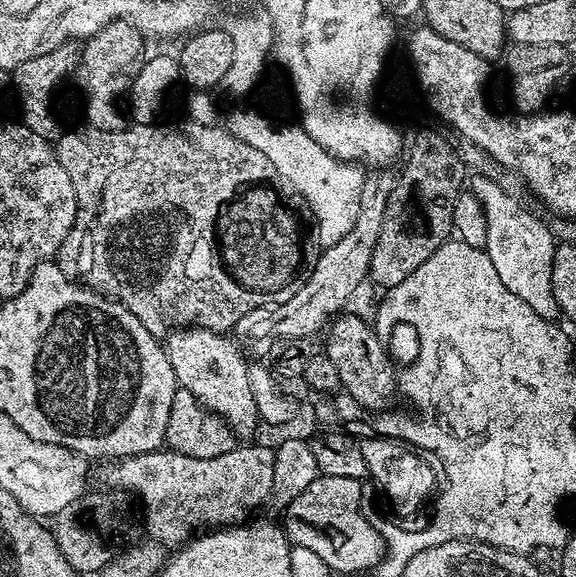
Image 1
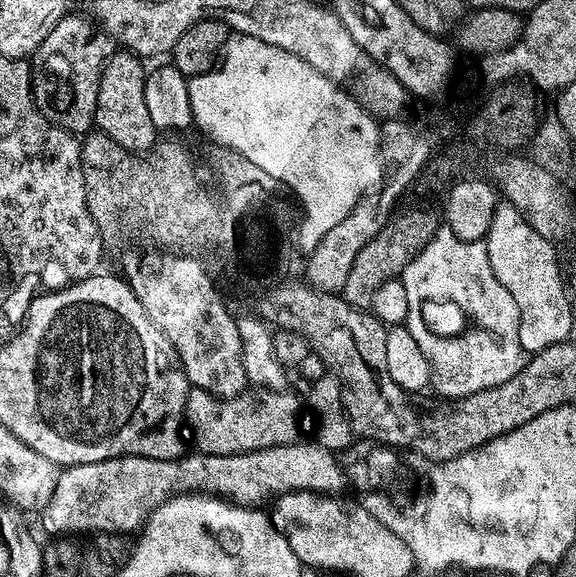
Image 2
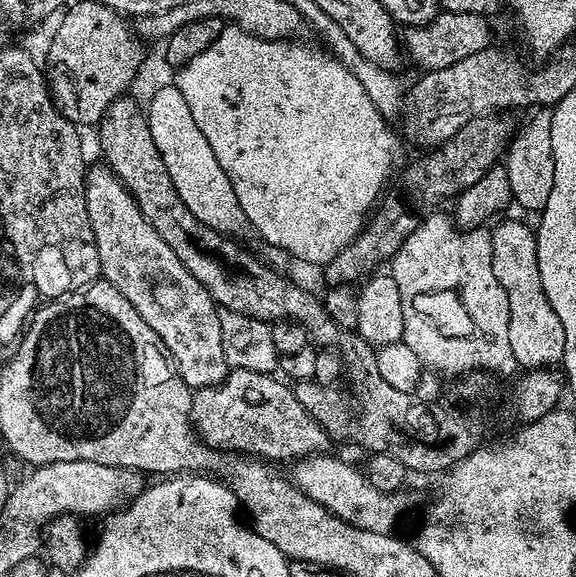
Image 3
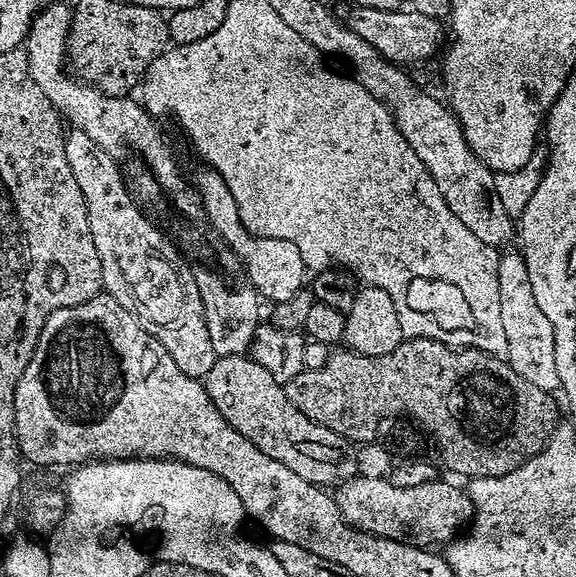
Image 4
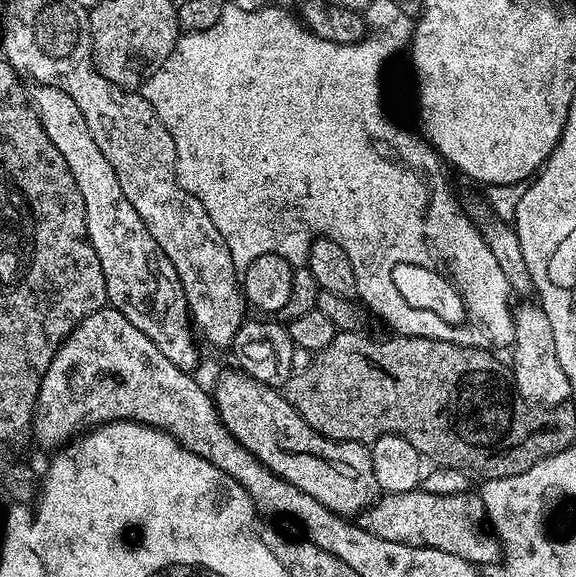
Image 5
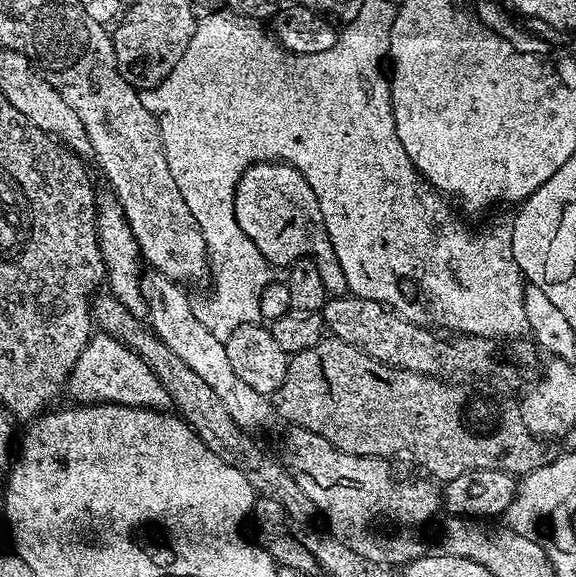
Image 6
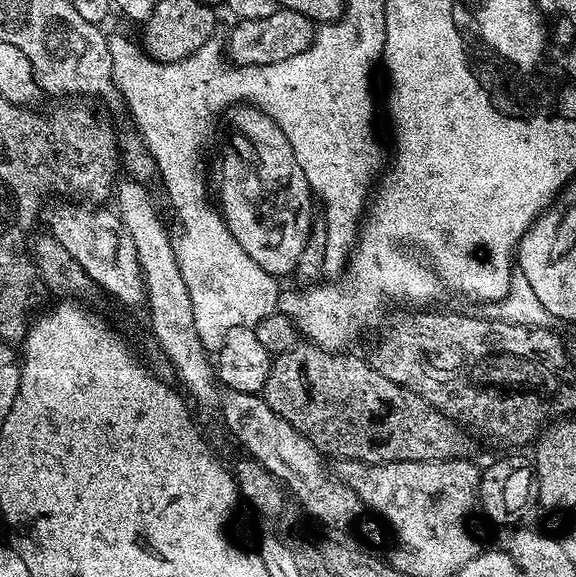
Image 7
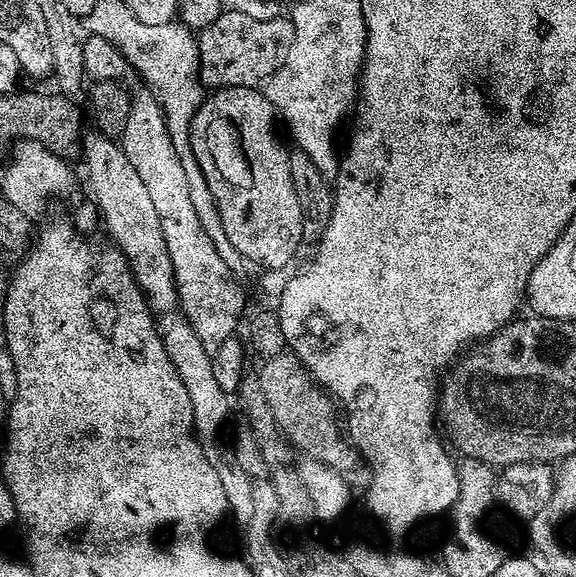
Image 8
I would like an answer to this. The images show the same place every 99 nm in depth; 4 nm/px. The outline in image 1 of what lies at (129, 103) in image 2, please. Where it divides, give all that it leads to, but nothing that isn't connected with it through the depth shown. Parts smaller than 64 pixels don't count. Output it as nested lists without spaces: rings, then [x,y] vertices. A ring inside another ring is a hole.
[[[125,20],[110,22],[110,26],[98,30],[96,36],[87,38],[74,73],[74,84],[76,80],[77,86],[88,95],[84,100],[84,112],[88,115],[87,123],[91,127],[105,130],[121,127],[122,120],[119,110],[116,109],[116,103],[119,102],[123,92],[125,95],[131,89],[145,64],[144,44],[146,44],[144,35]]]

